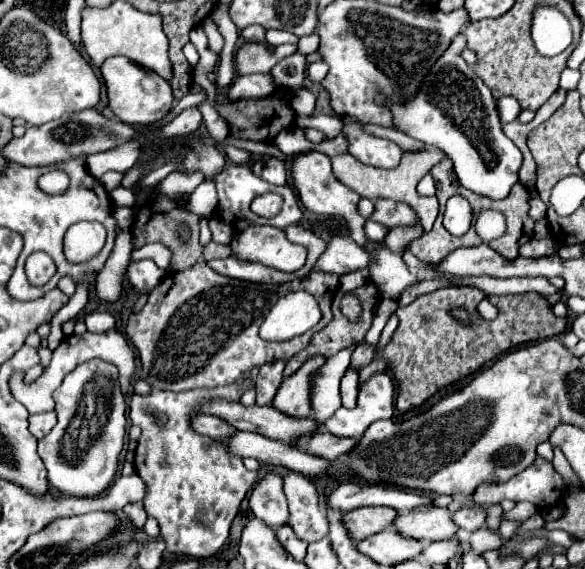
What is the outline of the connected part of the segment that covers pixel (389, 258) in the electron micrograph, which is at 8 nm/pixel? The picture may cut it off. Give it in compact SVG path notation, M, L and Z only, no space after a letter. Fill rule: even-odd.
M380 249L372 251L374 265L370 269L370 279L378 287L380 297L388 297L392 301L400 301L402 293L416 285L418 279L408 271L406 263L402 261L402 255Z

